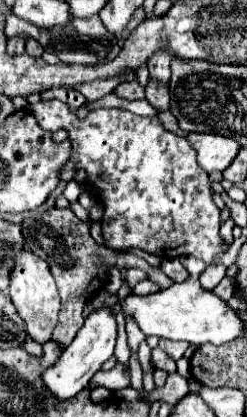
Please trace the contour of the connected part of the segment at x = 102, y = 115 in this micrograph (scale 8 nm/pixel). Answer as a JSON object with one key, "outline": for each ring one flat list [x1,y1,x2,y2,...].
{"outline":[[56,99,30,105,30,113,38,119,42,129,58,131,64,127,68,131,74,151,60,177,70,181,74,167,86,169,88,179,84,189,92,195,96,193,96,197,104,203,102,235,106,239,106,247,138,247,142,251,166,258,194,256,202,259,206,265,216,265,218,259,228,251,230,245,220,237,220,209,212,201,208,173,198,167,196,151,190,147,190,143,184,137,166,131,158,117,140,117,124,109,96,109,88,113,84,121,80,121,68,111,66,103]]}

